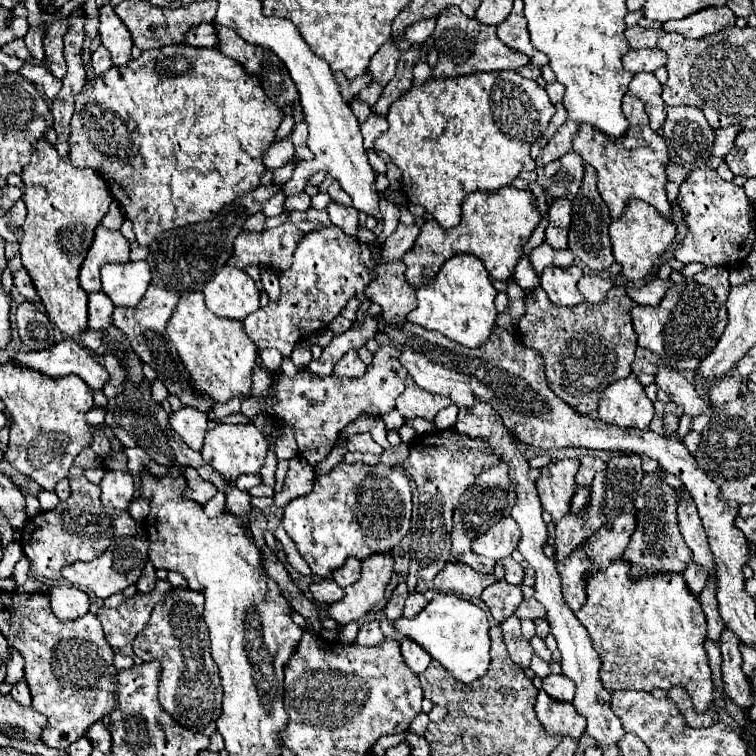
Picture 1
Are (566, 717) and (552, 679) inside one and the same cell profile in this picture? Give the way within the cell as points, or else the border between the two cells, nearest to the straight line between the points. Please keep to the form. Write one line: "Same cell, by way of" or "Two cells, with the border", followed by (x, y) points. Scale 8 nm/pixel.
Two cells, with the border (542, 689), (545, 692), (547, 692), (547, 694), (551, 698), (554, 698), (557, 702), (571, 703)

